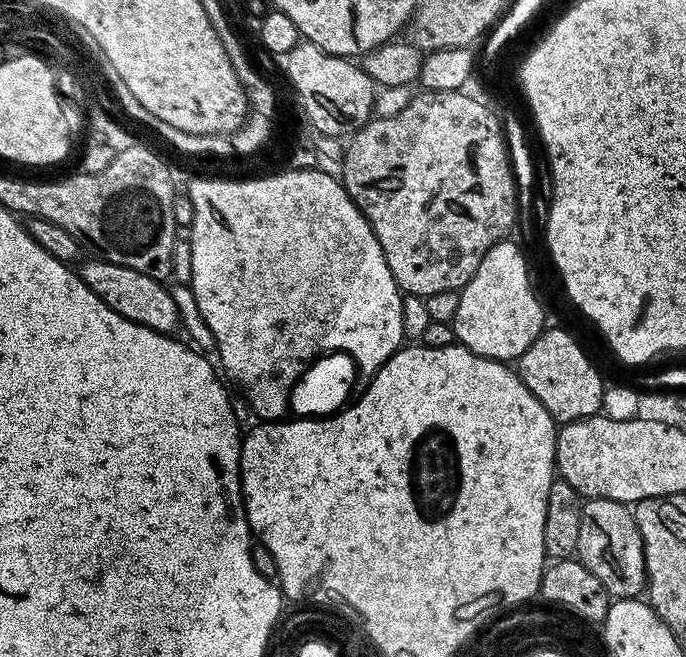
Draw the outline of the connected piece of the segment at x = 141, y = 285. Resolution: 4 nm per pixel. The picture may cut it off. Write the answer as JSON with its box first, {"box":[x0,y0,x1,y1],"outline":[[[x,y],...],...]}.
{"box":[78,258,180,333],"outline":[[[103,258],[95,259],[85,259],[79,265],[78,274],[82,282],[86,282],[86,286],[90,286],[90,290],[94,290],[94,294],[98,294],[98,298],[102,298],[106,306],[110,306],[110,310],[155,332],[175,333],[175,328],[180,324],[180,308],[176,305],[175,298],[168,293],[167,283],[150,278],[138,270],[130,270],[130,266],[118,266]]]}

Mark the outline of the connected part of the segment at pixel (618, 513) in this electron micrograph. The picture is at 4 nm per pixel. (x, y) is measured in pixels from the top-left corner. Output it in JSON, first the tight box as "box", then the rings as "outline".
{"box":[579,499,648,598],"outline":[[[589,499],[580,513],[579,551],[584,552],[583,564],[613,597],[636,598],[645,591],[648,565],[644,553],[644,539],[629,505],[613,500]]]}

